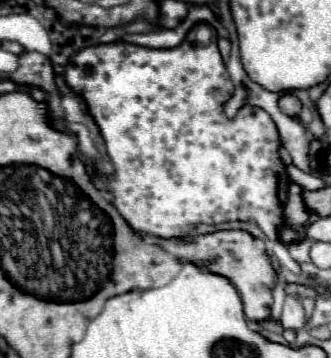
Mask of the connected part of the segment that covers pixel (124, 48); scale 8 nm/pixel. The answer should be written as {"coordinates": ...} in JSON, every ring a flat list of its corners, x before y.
{"coordinates":[[187,34,183,44,171,50,147,50,143,46,135,44,125,44,125,42,115,42,115,44,99,44,91,48,79,50,67,64,65,72,65,82,67,86,79,94,87,106,87,114,95,120,99,126,101,138,105,142,105,152,113,164,113,174,111,176,99,176,95,170,91,174,95,188,107,190,113,194,113,206,117,212,127,220,127,224,139,232,139,234,151,234,157,238,185,238,189,236,197,224,219,224,219,222,233,222,233,220,251,220,262,230,265,236,271,240,277,240,279,237,279,228,283,225,283,208,287,200,287,176,285,176,285,164,279,158,279,134,275,122,269,118,269,114,263,108,257,106,243,106,241,112,229,120,223,112,223,104,231,98,233,94,233,84,229,80,227,68,221,60,219,48,215,38,207,46,199,46,195,40,195,34]]}

